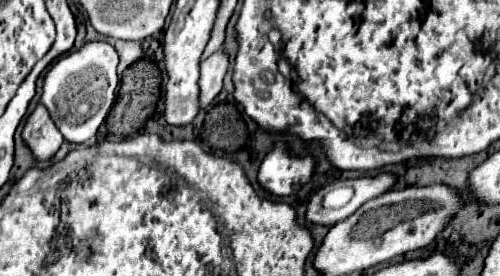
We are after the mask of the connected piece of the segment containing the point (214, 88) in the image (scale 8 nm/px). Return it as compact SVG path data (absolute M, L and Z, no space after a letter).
M220 51L214 53L214 57L208 57L202 63L202 71L200 71L200 109L208 107L212 103L212 99L220 93L222 89L222 79L226 75L228 69L228 57Z

